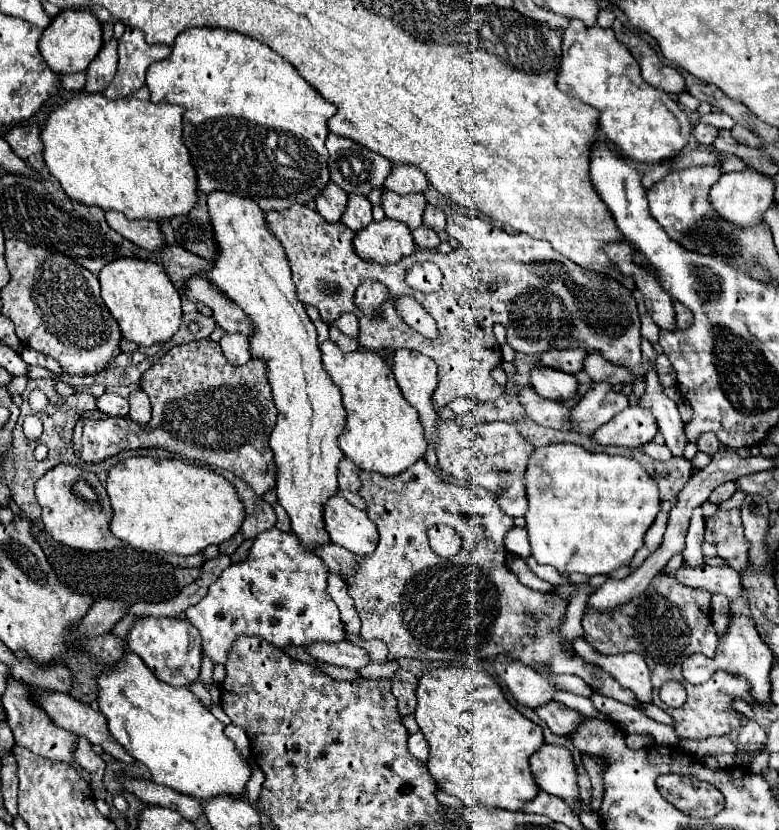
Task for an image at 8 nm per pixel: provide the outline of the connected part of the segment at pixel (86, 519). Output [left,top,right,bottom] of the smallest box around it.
[36,463,122,551]

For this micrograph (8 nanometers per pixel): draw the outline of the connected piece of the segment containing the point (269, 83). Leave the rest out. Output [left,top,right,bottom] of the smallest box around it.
[146,27,336,211]

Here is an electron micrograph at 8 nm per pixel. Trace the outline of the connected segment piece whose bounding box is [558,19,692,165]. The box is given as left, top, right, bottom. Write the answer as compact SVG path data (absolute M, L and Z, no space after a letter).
M576 19L570 21L562 35L558 87L600 111L600 133L630 161L646 165L664 163L676 157L690 139L690 115L668 93L648 85L640 77L636 59L616 41L612 29L586 27Z

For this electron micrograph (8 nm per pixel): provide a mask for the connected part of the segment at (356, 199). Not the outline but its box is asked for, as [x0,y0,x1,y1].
[342,195,372,233]

